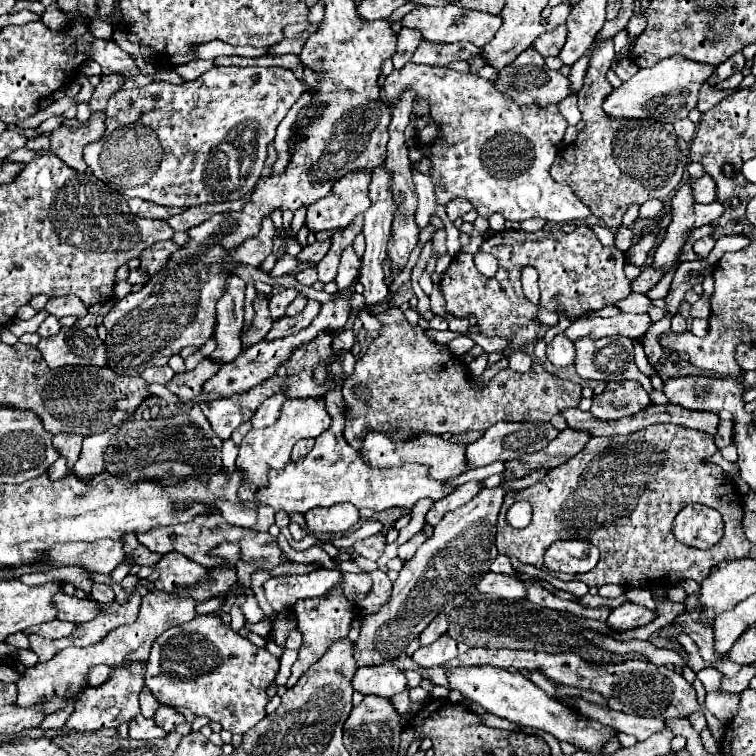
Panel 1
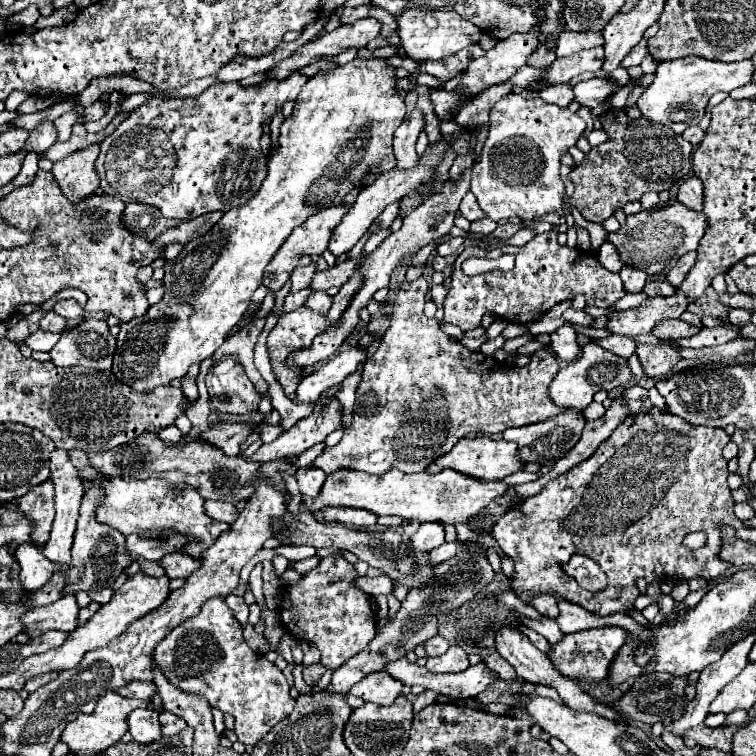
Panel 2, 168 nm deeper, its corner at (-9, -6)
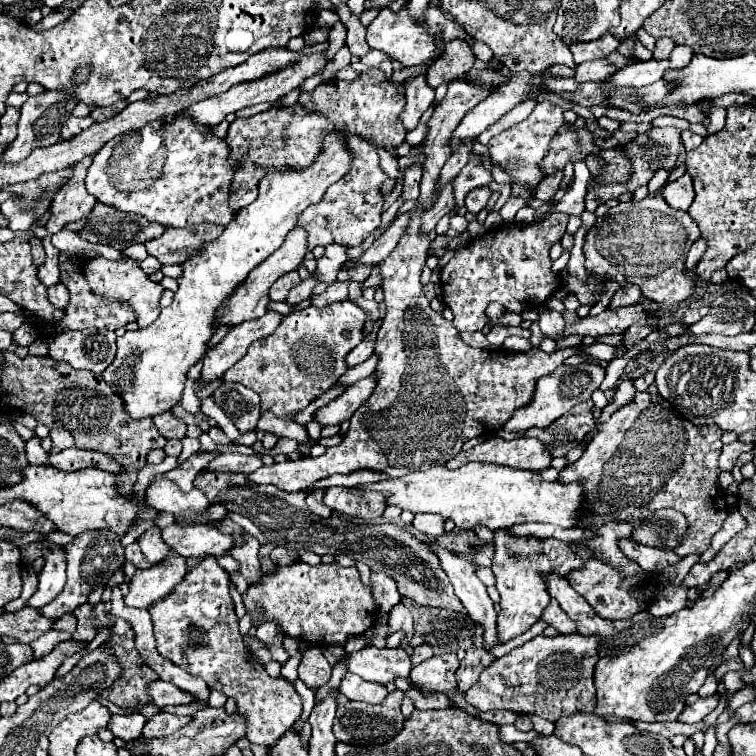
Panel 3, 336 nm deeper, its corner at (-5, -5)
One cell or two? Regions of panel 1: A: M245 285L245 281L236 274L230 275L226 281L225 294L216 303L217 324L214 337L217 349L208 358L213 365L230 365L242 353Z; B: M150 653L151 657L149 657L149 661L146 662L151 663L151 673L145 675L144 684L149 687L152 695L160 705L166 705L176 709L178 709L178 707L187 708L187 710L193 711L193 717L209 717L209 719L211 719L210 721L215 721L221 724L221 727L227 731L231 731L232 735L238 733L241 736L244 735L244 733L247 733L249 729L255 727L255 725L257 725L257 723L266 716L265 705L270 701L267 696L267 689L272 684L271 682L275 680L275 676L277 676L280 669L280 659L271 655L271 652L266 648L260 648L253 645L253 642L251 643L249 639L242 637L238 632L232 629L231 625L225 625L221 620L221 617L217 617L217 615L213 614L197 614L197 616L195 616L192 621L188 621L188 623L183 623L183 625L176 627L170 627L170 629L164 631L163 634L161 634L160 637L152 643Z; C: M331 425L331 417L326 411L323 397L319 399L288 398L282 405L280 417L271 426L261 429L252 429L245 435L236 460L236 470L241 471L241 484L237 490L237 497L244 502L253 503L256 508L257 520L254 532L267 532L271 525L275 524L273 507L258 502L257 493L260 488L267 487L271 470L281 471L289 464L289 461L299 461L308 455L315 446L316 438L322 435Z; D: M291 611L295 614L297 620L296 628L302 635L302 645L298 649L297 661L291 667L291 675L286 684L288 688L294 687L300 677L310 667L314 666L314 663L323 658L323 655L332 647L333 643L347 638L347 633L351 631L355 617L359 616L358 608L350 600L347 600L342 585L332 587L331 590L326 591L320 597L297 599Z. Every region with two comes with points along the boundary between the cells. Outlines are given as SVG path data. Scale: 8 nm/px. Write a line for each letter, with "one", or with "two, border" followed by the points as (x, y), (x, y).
A: one
B: one
C: two, border (315, 438), (301, 438), (292, 447), (290, 459)
D: one

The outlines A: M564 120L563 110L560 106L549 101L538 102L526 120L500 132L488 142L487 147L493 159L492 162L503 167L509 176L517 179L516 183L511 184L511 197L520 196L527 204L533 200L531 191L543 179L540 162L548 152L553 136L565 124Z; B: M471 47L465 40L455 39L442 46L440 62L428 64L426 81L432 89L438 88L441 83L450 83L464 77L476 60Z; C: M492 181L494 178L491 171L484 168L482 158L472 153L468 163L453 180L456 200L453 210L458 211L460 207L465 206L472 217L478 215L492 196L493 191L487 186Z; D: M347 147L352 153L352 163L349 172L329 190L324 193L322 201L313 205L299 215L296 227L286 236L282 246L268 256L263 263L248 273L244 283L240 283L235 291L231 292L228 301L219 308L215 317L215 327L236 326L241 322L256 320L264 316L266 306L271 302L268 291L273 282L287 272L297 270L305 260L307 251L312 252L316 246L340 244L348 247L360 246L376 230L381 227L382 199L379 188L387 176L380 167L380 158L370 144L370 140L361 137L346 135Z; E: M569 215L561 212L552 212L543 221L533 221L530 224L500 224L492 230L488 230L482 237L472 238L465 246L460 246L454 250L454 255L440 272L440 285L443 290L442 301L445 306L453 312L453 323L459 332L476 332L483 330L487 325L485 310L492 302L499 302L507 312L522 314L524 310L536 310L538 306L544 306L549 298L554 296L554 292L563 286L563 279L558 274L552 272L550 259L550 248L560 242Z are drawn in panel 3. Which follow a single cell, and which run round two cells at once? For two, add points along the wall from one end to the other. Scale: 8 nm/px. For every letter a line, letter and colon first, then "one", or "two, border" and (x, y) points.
A: one
B: one
C: two, border (486, 186), (474, 187), (465, 196), (465, 205)
D: two, border (296, 227), (301, 227), (307, 234), (307, 250)
E: one

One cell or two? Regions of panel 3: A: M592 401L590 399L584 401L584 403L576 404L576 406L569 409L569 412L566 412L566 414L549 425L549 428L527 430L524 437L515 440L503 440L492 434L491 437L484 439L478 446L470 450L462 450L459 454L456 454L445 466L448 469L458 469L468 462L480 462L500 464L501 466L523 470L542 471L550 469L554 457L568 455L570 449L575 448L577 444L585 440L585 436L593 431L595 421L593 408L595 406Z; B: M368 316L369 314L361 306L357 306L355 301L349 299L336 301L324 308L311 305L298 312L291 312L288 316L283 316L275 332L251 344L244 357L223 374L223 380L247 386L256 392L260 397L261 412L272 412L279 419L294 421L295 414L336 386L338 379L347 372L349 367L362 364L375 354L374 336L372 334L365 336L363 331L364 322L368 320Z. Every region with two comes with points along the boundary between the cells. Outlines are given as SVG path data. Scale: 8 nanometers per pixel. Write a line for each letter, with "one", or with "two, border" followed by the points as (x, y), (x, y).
A: two, border (525, 435), (538, 438), (554, 456)
B: two, border (365, 336), (344, 357), (344, 362), (348, 367)

